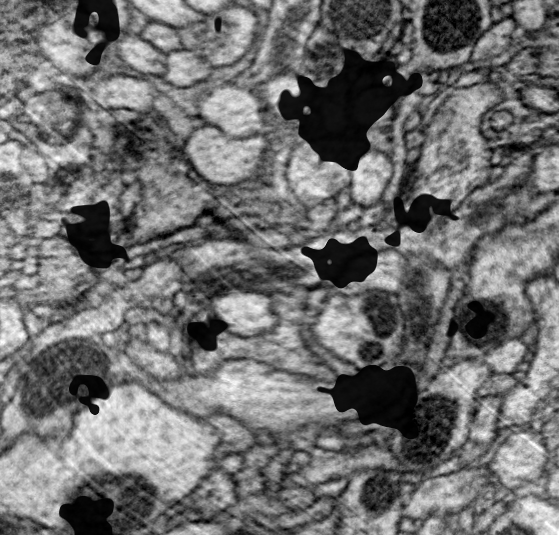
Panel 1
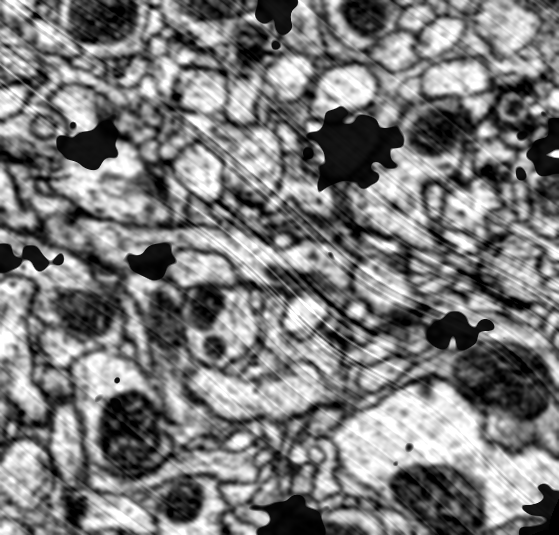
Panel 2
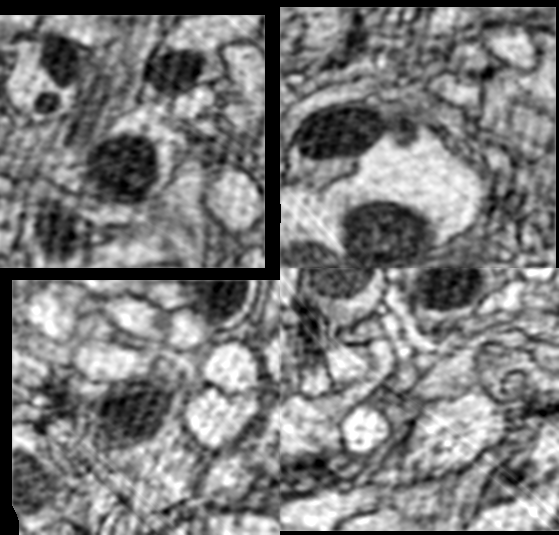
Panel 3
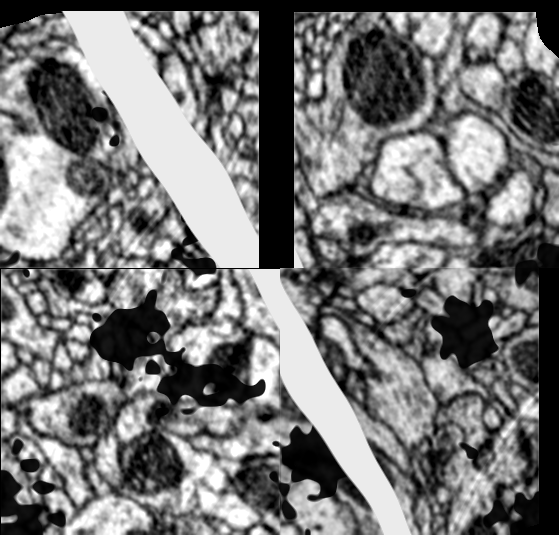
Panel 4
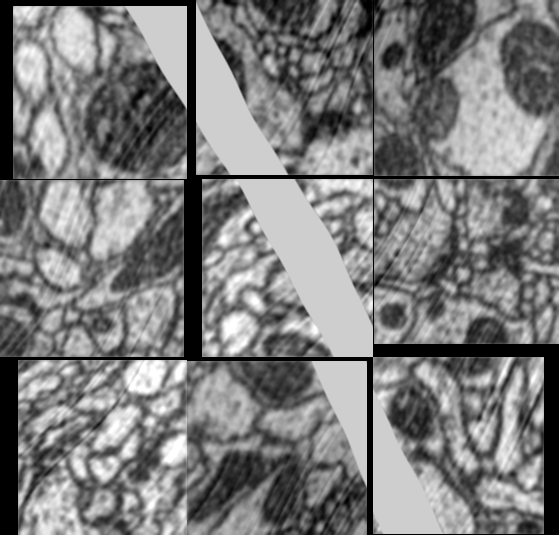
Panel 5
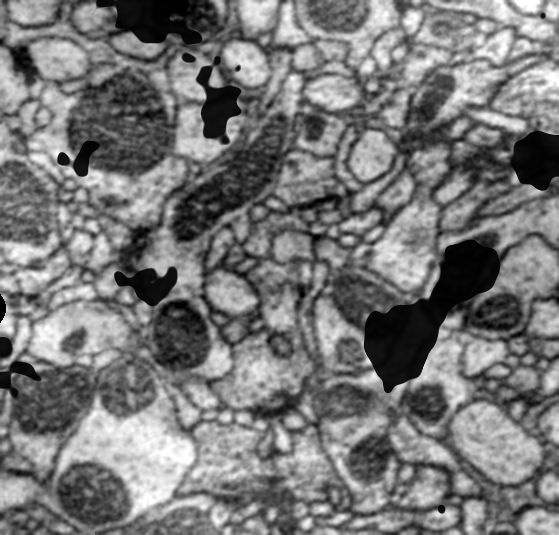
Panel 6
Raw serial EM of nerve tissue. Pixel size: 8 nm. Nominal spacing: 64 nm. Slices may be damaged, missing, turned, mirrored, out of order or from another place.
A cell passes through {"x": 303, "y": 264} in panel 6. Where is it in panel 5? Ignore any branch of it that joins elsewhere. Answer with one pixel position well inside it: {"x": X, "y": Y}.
{"x": 257, "y": 303}

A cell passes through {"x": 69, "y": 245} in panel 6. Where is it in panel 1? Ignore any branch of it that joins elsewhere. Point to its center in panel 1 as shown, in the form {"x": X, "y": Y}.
{"x": 93, "y": 198}

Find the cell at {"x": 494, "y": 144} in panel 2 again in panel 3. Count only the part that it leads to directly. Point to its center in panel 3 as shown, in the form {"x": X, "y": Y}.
{"x": 90, "y": 453}

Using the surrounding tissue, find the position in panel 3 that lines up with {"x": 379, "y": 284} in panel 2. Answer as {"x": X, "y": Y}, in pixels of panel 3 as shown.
{"x": 444, "y": 24}

